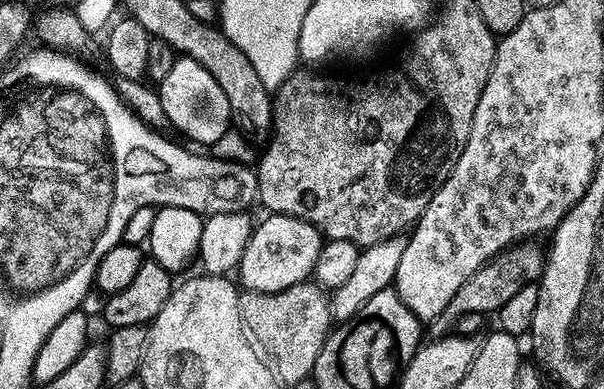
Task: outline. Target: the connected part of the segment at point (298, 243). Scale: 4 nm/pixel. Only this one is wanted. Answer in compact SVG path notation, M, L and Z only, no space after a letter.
M268 214L264 218L264 221L260 224L258 222L253 227L247 246L245 246L245 252L242 254L238 267L238 275L240 274L241 280L239 283L245 289L274 294L276 291L282 291L296 283L307 281L313 275L314 269L322 260L320 257L322 235L320 229L316 228L315 225L295 216Z

